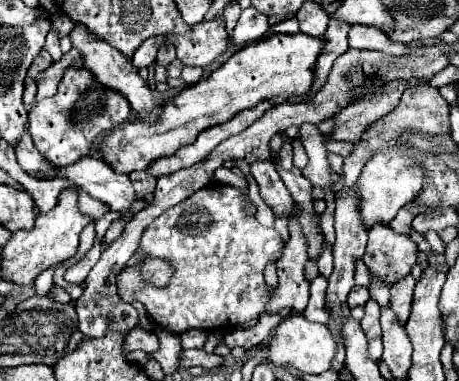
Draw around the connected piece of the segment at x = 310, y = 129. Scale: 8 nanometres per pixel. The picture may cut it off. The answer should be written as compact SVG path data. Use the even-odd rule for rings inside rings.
M302 123L300 135L302 147L308 157L308 165L302 169L302 175L312 183L312 187L322 189L326 195L332 193L334 181L330 175L330 161L328 161L328 139L320 133L318 125Z

